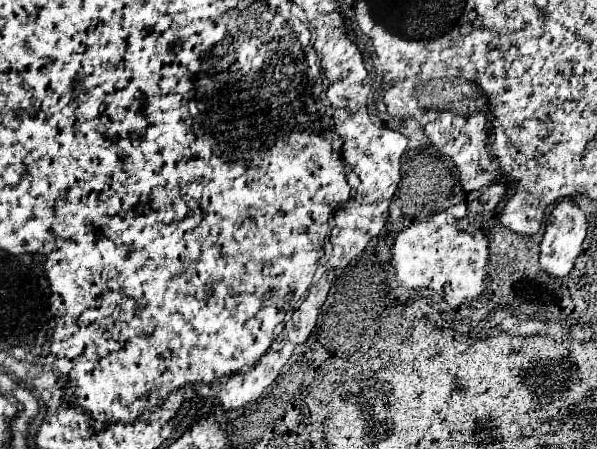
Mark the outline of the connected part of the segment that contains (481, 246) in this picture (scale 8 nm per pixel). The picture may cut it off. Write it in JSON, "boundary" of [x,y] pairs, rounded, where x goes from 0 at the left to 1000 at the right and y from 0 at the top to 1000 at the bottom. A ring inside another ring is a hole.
{"boundary":[[[824,408],[797,443],[757,457],[750,470],[737,470],[717,492],[690,497],[687,506],[673,510],[660,532],[653,577],[657,595],[663,599],[663,630],[680,644],[720,644],[754,684],[801,666],[814,639],[817,608],[817,528],[807,492],[821,483],[844,430],[848,412]]]}

